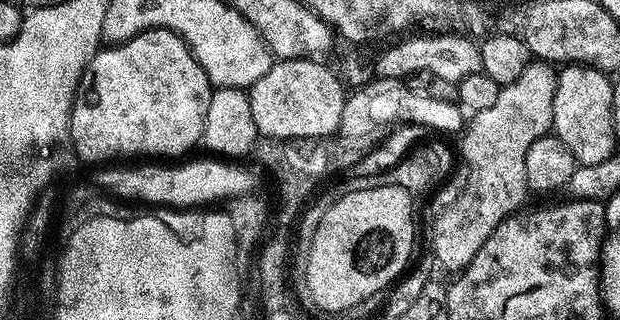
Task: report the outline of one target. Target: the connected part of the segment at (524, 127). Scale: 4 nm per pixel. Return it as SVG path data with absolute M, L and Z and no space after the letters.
M540 59L534 60L527 67L527 71L523 71L523 75L519 75L519 79L515 79L515 83L500 86L498 98L495 103L486 110L473 113L468 118L467 124L464 126L461 137L461 153L459 149L459 157L465 160L465 178L461 181L461 186L457 190L445 189L433 202L429 205L429 245L433 248L433 257L445 269L454 269L460 271L465 269L471 263L471 259L475 259L475 255L479 251L479 247L483 247L483 243L487 243L487 239L495 231L495 227L499 227L499 223L503 223L507 218L512 217L514 213L522 208L521 205L525 201L525 193L529 189L527 183L527 147L531 147L531 143L535 143L535 139L546 136L553 127L553 100L555 99L555 91L557 90L557 73L552 64L546 63Z

